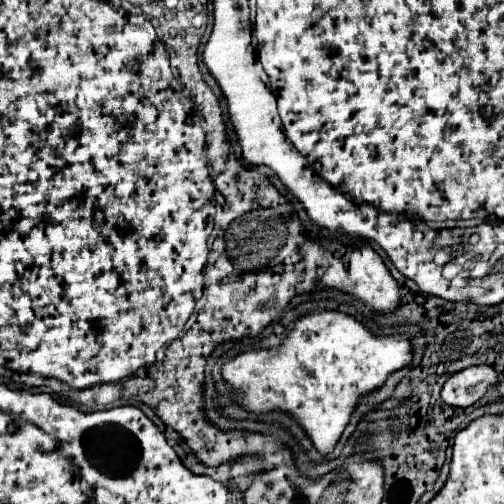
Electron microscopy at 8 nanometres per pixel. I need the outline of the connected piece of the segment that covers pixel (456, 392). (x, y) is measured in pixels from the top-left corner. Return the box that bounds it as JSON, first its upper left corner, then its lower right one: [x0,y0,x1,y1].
[440,365,498,407]

